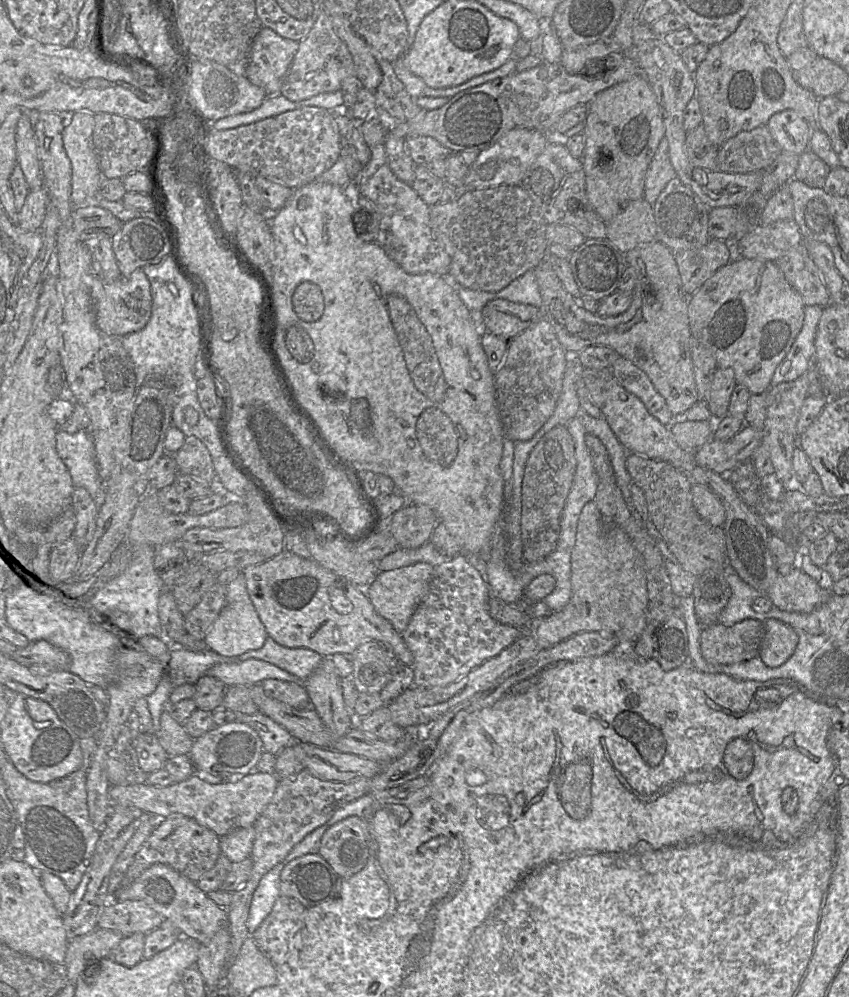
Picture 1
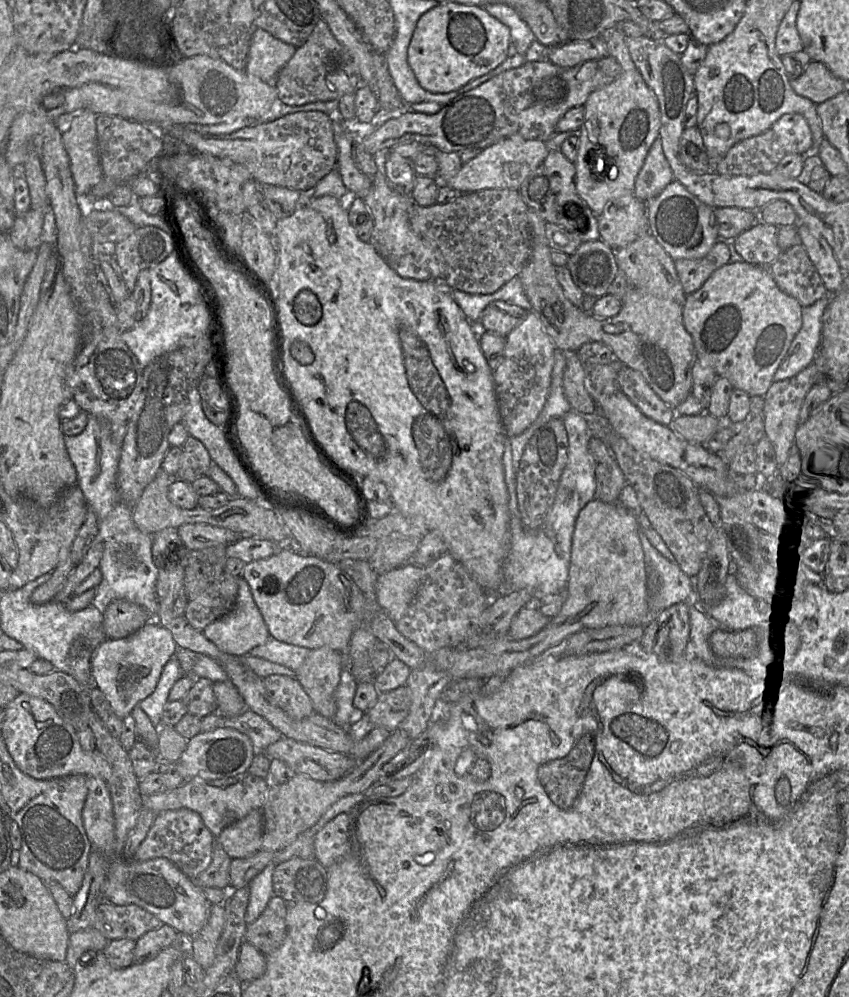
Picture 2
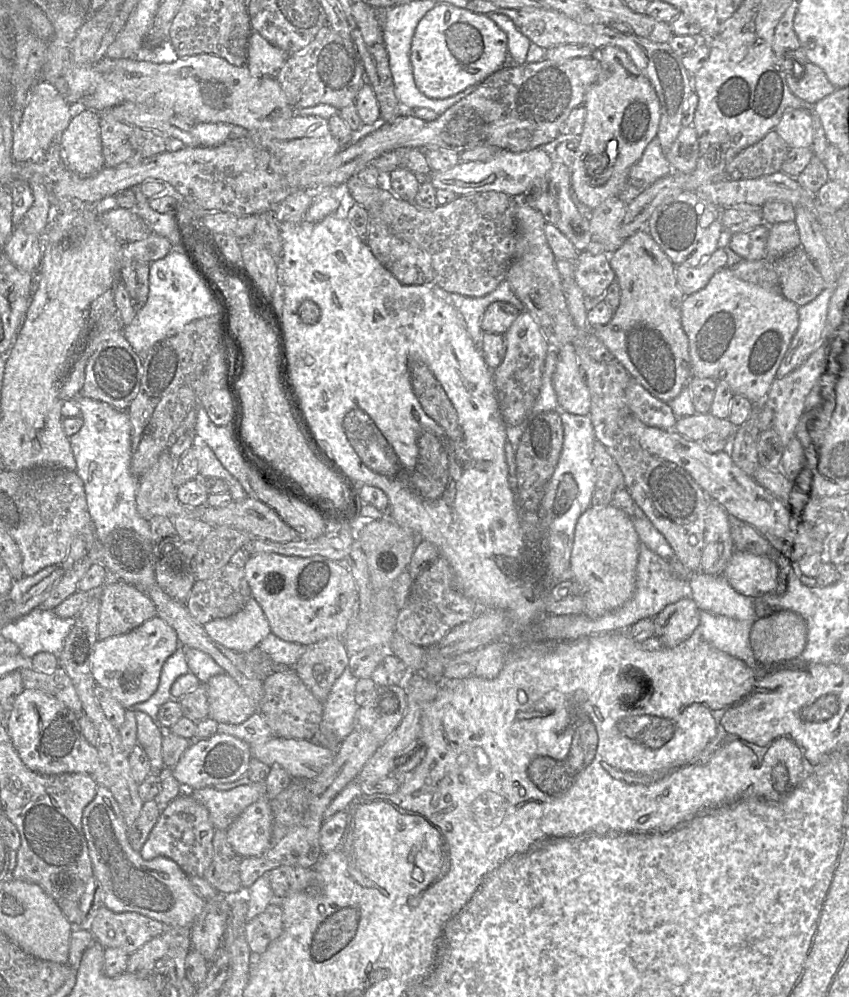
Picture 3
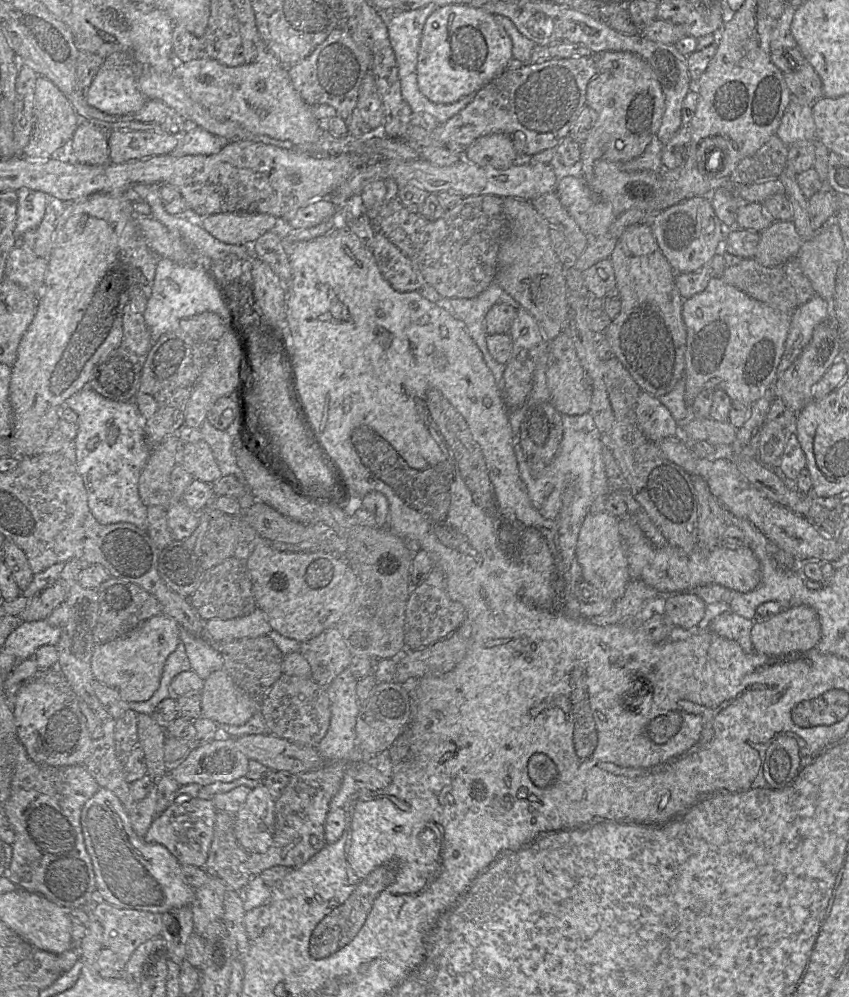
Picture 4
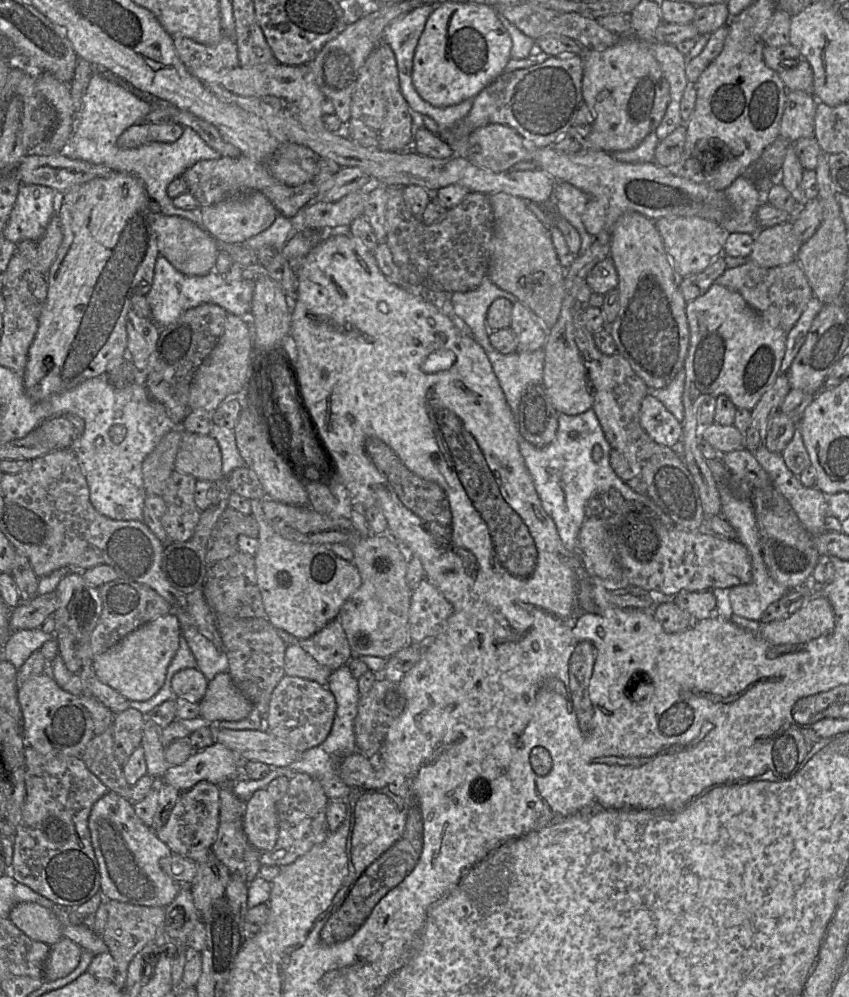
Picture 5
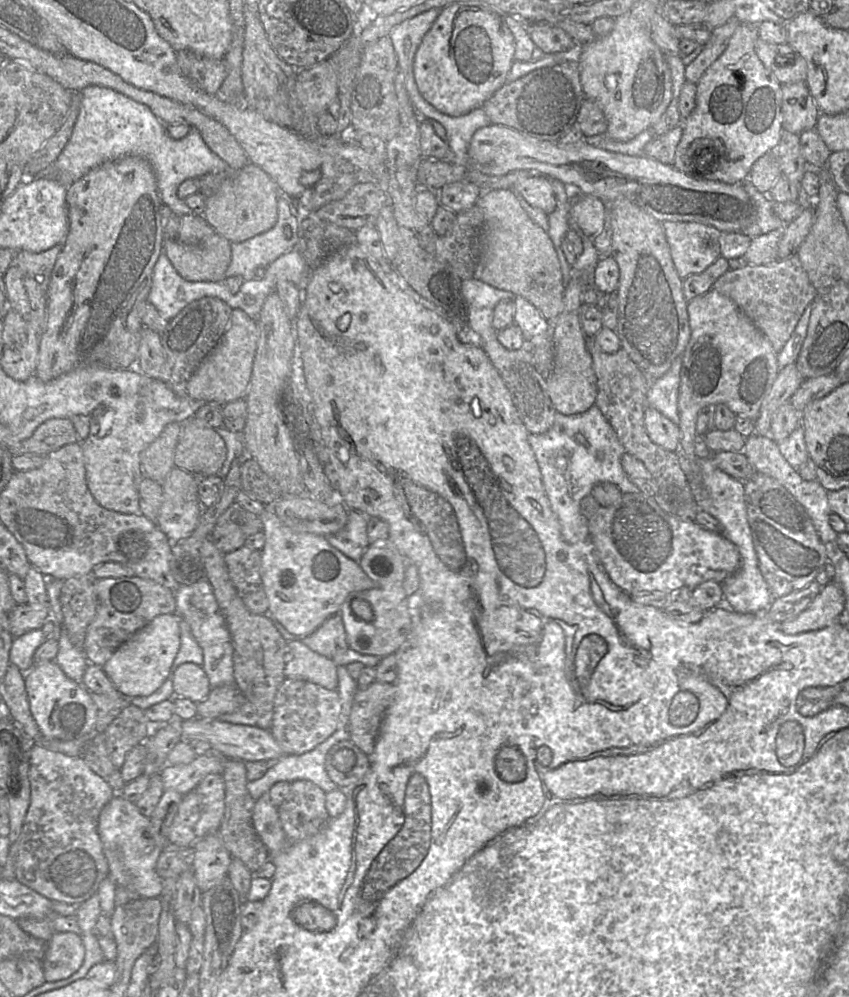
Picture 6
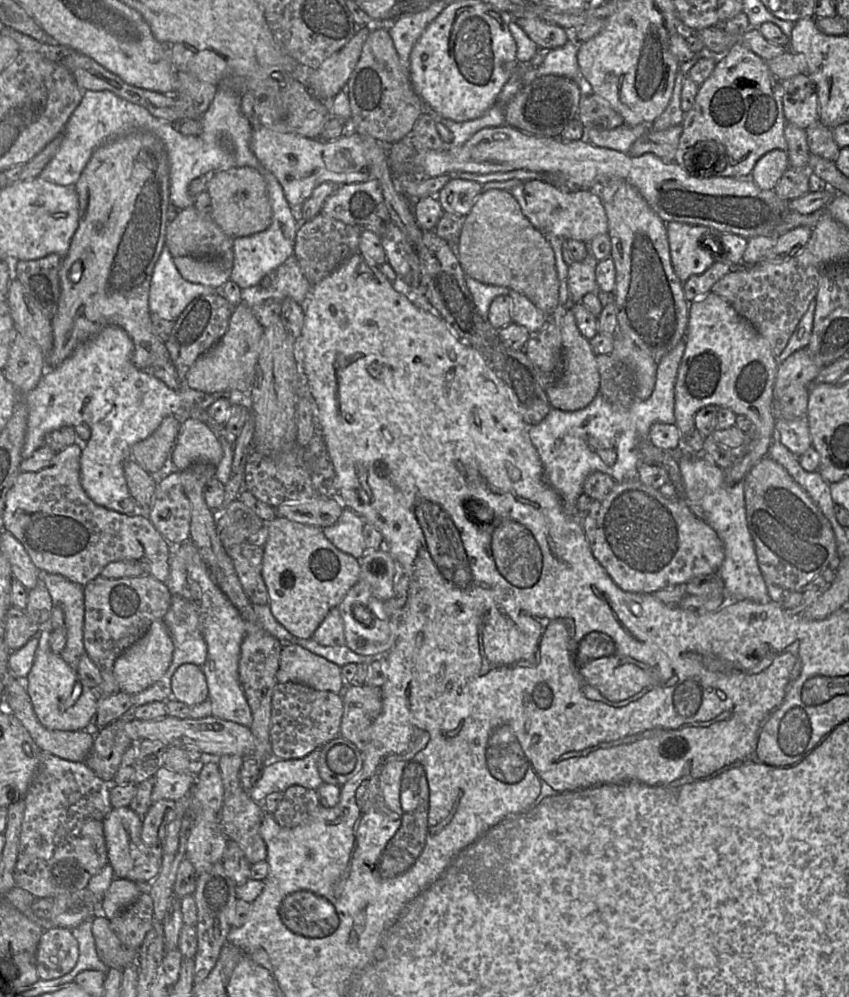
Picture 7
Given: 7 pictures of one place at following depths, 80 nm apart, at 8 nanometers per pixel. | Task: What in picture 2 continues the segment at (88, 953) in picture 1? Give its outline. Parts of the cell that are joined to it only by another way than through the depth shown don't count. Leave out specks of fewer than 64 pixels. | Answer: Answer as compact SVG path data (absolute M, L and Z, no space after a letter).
M88 927L69 935L65 962L73 971L86 951L103 952L109 943L97 929Z

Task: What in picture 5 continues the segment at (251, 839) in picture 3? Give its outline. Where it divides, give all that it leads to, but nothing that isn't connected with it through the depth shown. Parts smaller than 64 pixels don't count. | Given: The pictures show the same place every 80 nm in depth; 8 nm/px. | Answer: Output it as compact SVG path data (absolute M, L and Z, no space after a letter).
M266 789L257 790L246 802L243 828L249 843L260 852L273 849L278 838L276 802Z

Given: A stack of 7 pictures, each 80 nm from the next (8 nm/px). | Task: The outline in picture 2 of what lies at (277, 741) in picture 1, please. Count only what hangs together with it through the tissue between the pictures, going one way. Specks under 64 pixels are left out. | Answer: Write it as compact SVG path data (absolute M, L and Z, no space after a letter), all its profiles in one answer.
M251 710L237 717L225 718L224 727L247 735L252 742L255 754L264 753L269 745L283 737L267 720Z

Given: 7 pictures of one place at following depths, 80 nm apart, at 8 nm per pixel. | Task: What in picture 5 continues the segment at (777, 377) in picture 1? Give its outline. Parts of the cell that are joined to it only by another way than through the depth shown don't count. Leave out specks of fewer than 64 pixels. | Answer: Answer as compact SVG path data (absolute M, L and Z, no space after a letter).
M813 296L807 303L799 319L787 332L785 353L780 365L780 373L786 373L800 347L804 343L813 319L822 309L823 303Z

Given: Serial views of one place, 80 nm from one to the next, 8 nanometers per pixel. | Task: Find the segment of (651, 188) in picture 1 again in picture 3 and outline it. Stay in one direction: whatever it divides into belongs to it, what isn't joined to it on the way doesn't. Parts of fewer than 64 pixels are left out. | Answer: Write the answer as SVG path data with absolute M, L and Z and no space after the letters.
M656 136L647 145L642 157L630 168L629 184L626 190L622 195L615 197L620 197L628 202L644 187L652 185L672 171L661 148L660 140Z

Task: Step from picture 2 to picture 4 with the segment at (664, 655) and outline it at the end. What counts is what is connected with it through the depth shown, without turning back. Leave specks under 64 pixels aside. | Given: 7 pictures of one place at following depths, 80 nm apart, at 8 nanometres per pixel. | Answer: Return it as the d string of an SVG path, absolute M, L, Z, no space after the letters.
M694 592L667 596L663 614L674 627L695 628L705 616L706 603Z

